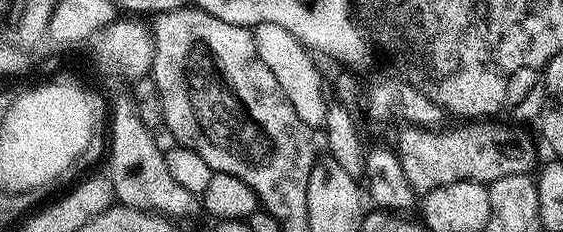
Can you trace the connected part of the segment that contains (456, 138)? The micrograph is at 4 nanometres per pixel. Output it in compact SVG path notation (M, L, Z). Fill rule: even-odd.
M467 125L457 131L426 129L404 126L399 135L397 154L405 181L412 191L426 193L441 185L457 181L473 181L490 185L498 179L509 179L530 172L531 151L518 143L507 131L490 131L487 125Z

